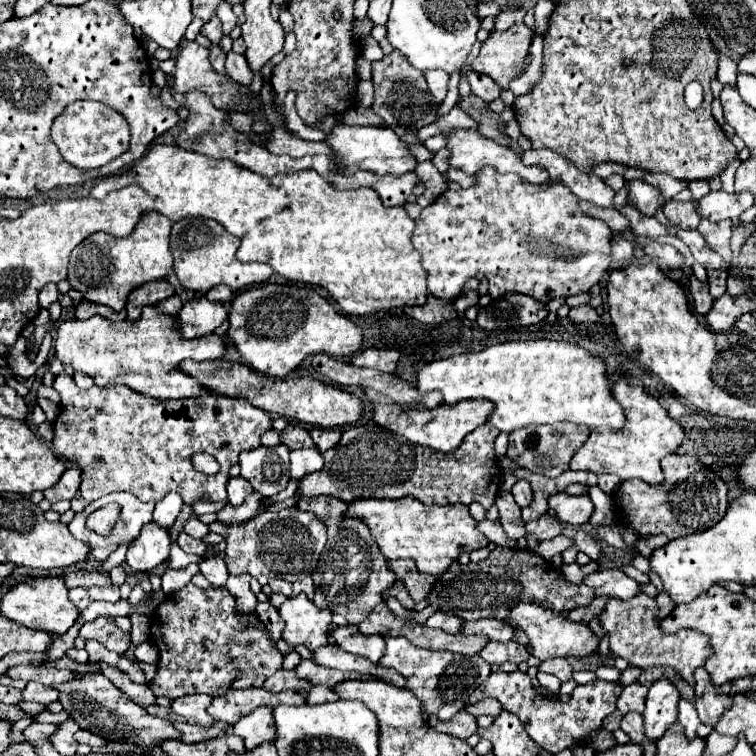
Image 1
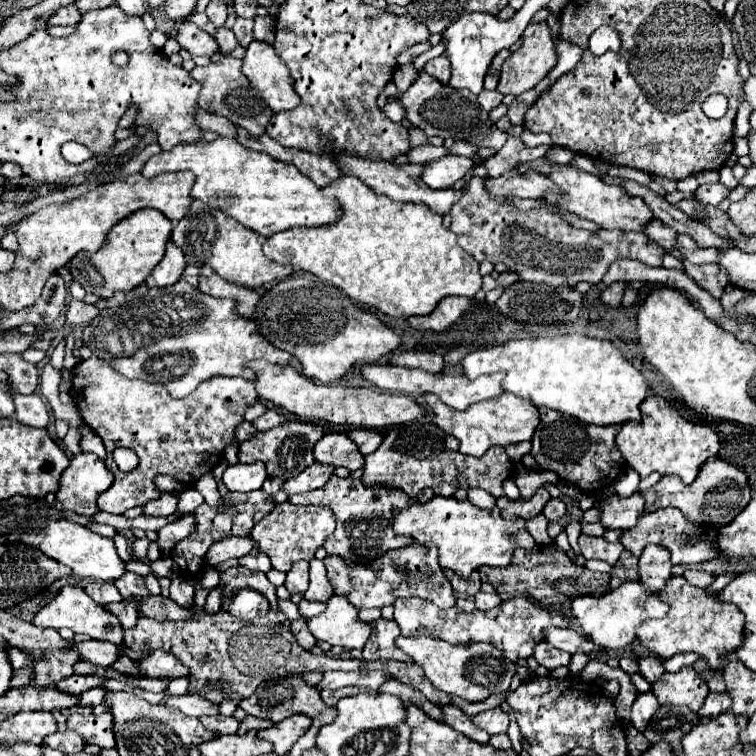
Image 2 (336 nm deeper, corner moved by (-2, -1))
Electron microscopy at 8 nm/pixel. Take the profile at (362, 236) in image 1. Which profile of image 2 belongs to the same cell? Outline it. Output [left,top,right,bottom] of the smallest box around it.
[263,176,481,316]

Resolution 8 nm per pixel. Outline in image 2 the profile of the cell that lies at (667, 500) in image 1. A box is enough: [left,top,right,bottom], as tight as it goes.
[639,458,751,526]

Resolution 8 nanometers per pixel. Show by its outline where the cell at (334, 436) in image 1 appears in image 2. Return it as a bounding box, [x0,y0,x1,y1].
[347,430,383,456]

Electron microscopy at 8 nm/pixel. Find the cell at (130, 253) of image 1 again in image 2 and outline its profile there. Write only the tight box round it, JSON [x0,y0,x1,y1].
[69,210,171,298]

